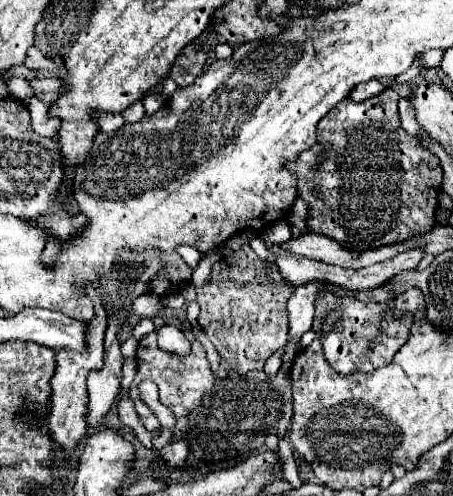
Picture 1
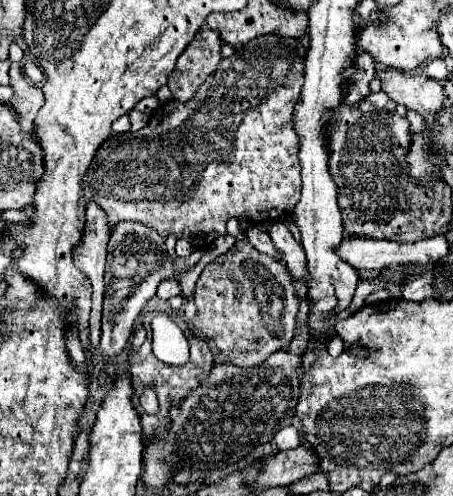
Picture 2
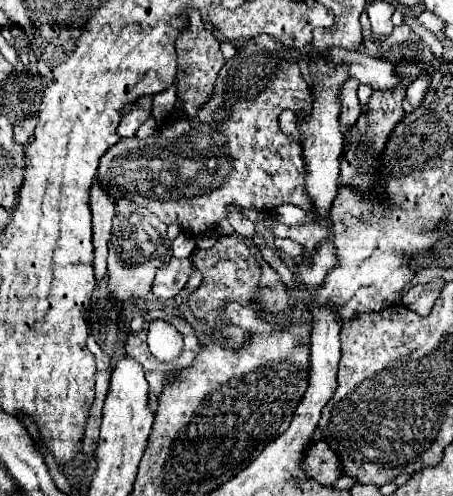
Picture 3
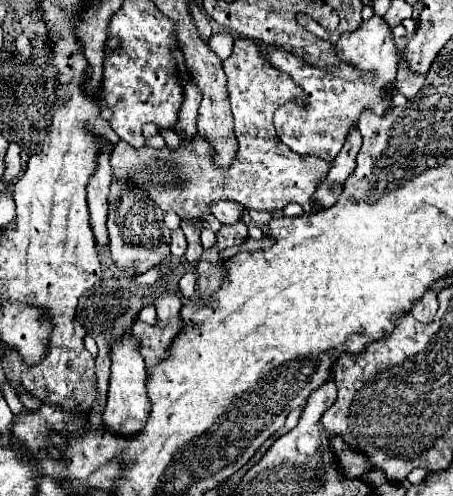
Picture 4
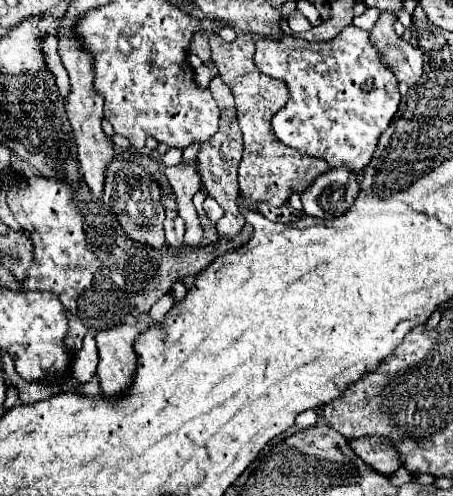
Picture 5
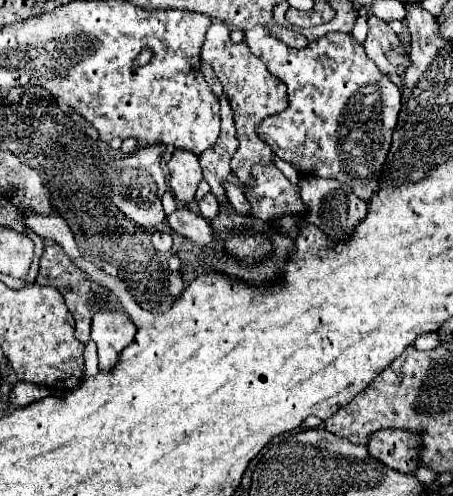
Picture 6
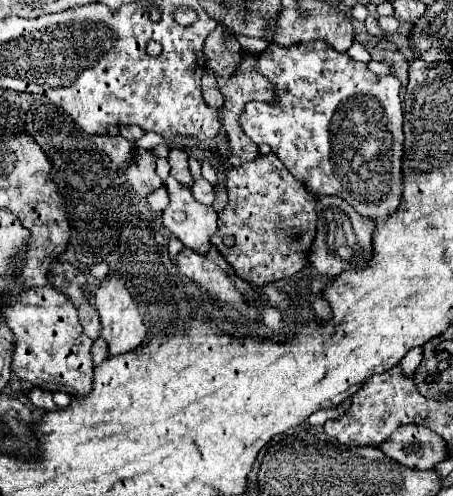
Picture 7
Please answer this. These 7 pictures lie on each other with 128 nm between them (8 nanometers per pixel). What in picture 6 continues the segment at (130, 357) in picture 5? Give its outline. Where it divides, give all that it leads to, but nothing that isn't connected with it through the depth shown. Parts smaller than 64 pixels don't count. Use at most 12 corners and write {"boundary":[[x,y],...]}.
{"boundary":[[122,312],[92,320],[100,372],[112,372],[136,326]]}

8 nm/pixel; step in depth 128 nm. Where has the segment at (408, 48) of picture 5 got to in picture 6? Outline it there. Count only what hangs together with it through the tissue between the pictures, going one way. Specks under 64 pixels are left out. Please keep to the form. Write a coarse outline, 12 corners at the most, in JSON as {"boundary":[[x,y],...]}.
{"boundary":[[370,16],[366,54],[380,72],[404,76],[412,64],[388,22]]}

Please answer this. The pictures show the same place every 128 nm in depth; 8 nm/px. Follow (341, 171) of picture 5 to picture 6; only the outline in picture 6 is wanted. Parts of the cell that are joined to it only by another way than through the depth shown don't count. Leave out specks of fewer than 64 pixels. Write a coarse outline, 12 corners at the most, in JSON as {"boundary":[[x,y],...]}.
{"boundary":[[304,176],[304,220],[344,240],[366,202],[338,180]]}

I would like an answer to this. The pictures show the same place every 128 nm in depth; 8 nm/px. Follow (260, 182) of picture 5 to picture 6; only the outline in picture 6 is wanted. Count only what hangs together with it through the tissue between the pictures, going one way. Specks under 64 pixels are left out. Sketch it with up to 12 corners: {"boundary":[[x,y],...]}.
{"boundary":[[228,26],[208,28],[200,56],[234,106],[234,176],[252,180],[274,152],[256,124],[288,108],[286,88]]}

